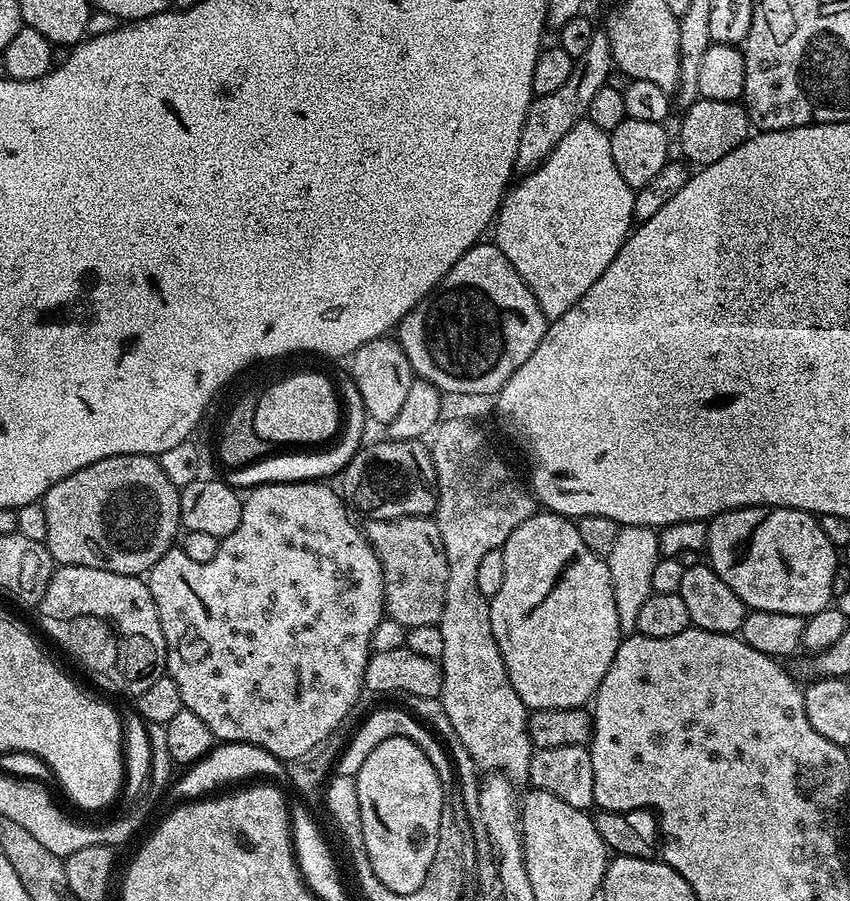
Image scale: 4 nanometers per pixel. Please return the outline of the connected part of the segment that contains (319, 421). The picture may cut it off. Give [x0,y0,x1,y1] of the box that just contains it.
[254,372,342,446]

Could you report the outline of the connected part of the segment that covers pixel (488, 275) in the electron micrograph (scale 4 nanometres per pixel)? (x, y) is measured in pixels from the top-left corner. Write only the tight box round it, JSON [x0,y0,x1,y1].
[398,242,549,397]

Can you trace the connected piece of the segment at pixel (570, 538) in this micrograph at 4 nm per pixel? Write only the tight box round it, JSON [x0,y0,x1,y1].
[490,510,622,710]

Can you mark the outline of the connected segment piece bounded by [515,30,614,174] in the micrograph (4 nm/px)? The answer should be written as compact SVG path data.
M598 30L594 34L594 42L590 42L581 56L572 61L570 78L559 90L551 94L535 97L528 107L526 122L522 126L522 138L518 138L518 154L516 155L515 171L520 174L533 172L552 153L554 146L570 134L570 130L577 122L585 119L590 110L590 102L594 102L594 94L606 87L608 75L614 71L610 38L607 31Z

